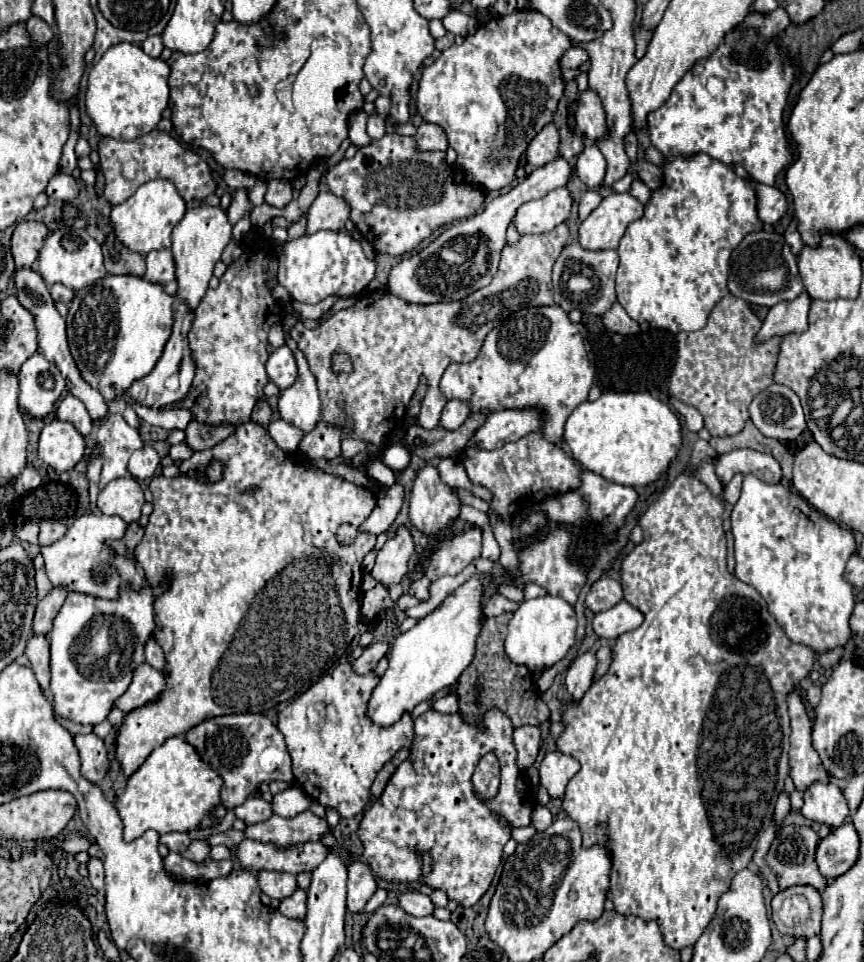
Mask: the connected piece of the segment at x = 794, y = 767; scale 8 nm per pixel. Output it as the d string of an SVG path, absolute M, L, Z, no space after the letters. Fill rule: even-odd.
M797 692L789 694L789 716L791 716L791 750L789 750L789 764L791 764L791 778L799 792L805 792L815 780L827 784L829 774L823 768L815 748L811 746L811 722L805 710L803 700Z

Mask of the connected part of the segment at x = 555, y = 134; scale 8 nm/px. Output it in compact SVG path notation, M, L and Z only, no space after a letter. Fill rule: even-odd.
M547 124L529 144L526 150L527 162L539 168L559 156L559 132L553 124Z

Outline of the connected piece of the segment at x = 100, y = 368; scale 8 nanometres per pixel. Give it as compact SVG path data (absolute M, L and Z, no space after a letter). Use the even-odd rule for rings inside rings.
M109 274L103 280L75 292L75 298L71 300L67 314L69 350L85 382L91 384L95 390L99 390L107 402L111 402L115 396L121 396L135 380L147 376L161 358L163 348L171 336L173 314L175 314L173 302L175 298L165 292L163 284L155 284L131 274L119 274L119 276Z

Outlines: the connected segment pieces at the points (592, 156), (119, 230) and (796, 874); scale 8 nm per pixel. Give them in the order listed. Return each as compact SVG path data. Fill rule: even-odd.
M595 144L587 146L579 154L575 170L577 170L579 180L583 184L587 184L589 188L595 188L595 186L601 184L601 180L605 176L605 158L603 158L603 154L599 152L599 148Z
M151 180L137 188L137 192L123 204L111 210L111 222L115 226L117 238L133 252L147 254L151 250L161 250L171 246L171 230L185 216L185 200L179 196L175 184L169 180Z
M781 826L777 830L775 840L773 840L765 860L767 860L769 868L771 868L771 872L777 876L781 890L785 890L789 886L797 886L797 884L805 884L805 886L813 886L815 890L821 892L827 886L827 878L819 872L819 866L815 864L815 848L817 848L817 844L819 844L819 836L811 828Z

